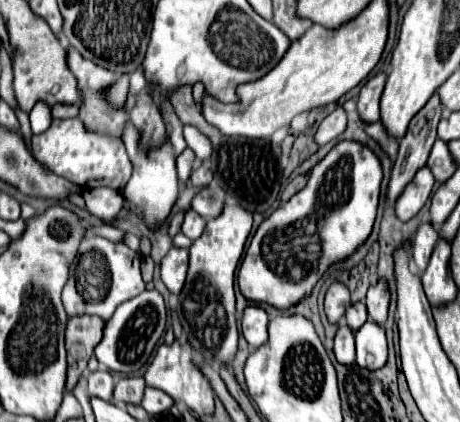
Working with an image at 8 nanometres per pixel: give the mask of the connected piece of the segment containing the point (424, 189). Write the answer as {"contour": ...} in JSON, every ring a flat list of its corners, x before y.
{"contour":[[421,168,415,174,415,180,407,186,407,192,403,192,403,196,399,196,397,204,395,204,395,214,399,220,407,222,413,216,417,216,417,212,427,204,427,200,431,198,435,188,435,178,429,172,429,168]]}

